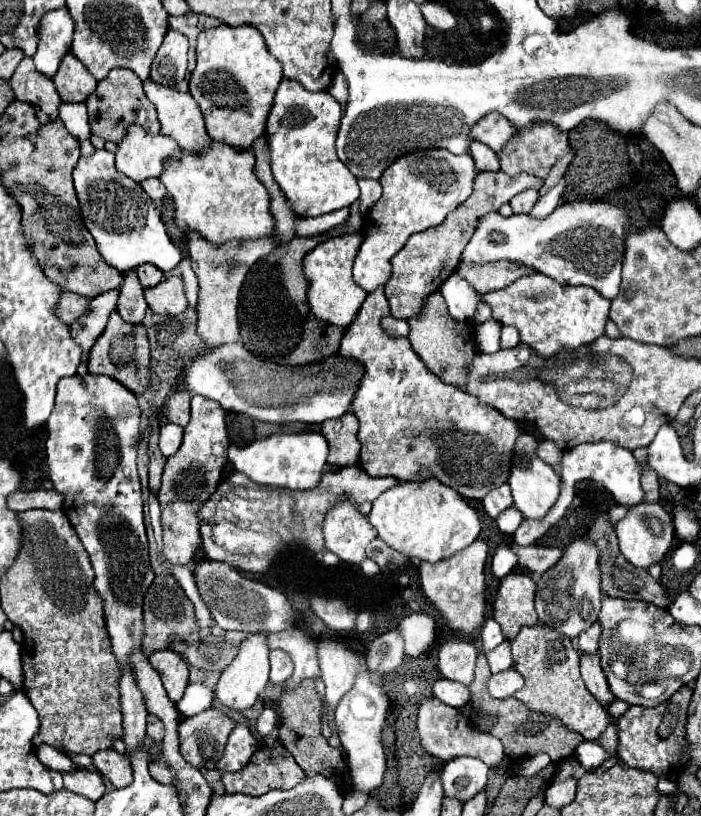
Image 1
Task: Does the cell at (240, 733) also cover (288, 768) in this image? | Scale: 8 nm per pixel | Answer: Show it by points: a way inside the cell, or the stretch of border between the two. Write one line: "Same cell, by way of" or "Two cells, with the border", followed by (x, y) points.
Two cells, with the border (223, 772), (241, 771), (250, 762), (250, 759), (254, 756), (254, 753), (259, 749), (260, 743)

